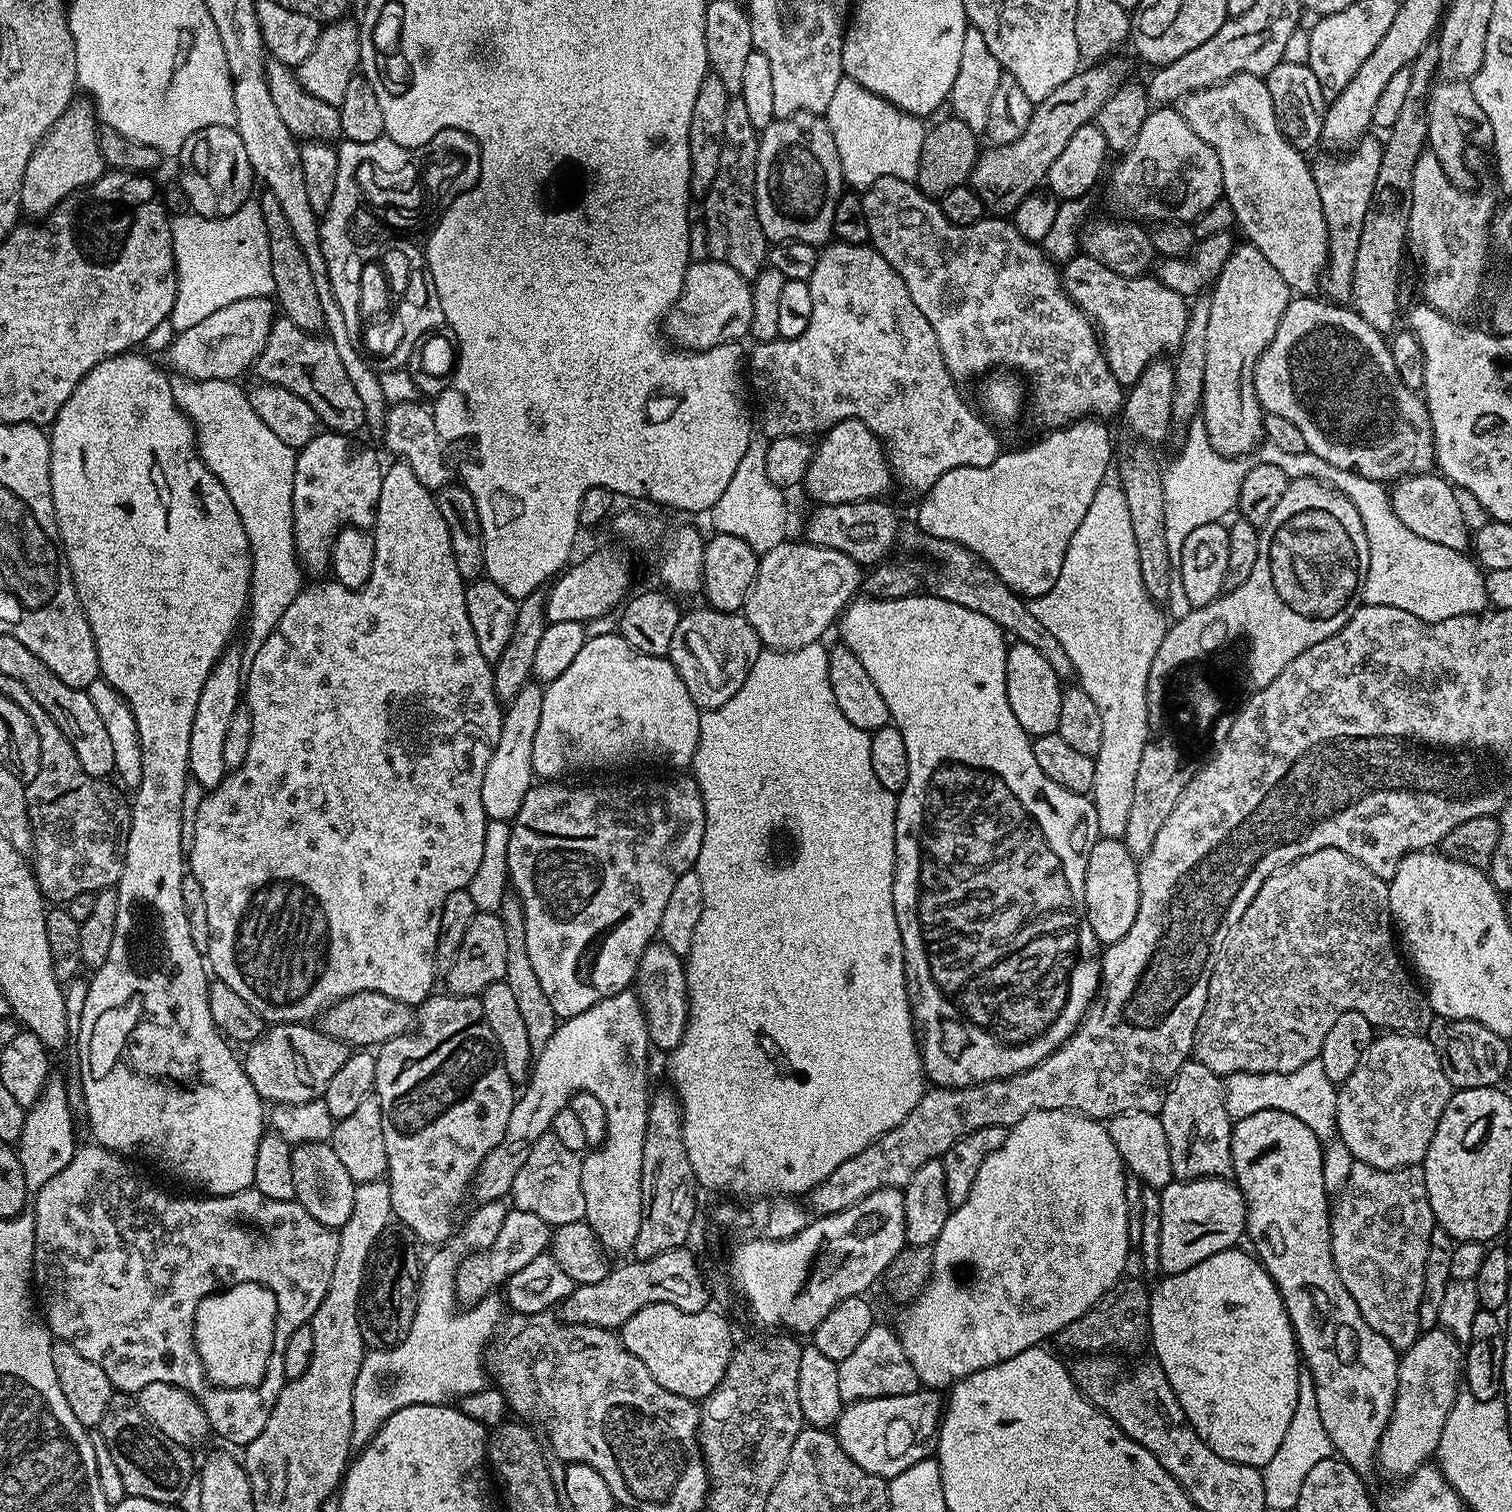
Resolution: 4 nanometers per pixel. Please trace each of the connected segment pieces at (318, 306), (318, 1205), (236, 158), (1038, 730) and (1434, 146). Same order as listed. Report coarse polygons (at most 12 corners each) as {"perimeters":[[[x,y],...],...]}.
{"perimeters":[[[270,191],[258,200],[275,303],[304,332],[324,328],[310,262]],[[331,1143],[292,1150],[295,1201],[338,1230],[356,1181]],[[235,127],[203,128],[180,147],[180,188],[198,216],[249,199]],[[1013,643],[1006,694],[1029,738],[1056,731],[1062,678]],[[1437,79],[1428,144],[1450,182],[1473,187],[1468,136],[1492,142],[1467,80]]]}

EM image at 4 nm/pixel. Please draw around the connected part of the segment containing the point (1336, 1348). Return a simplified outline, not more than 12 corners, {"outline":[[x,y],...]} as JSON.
{"outline":[[1232,1125],[1247,1239],[1335,1455],[1364,1474],[1400,1356],[1338,1278],[1321,1140]]}

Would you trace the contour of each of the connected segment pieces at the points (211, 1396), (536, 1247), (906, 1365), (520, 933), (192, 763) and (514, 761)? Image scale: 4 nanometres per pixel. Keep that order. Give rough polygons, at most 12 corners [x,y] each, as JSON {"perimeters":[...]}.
{"perimeters":[[[284,1374],[252,1388],[215,1387],[192,1376],[180,1387],[206,1414],[209,1429],[226,1434],[262,1434],[283,1390]],[[509,1211],[498,1238],[465,1255],[456,1295],[495,1293],[526,1262],[545,1255],[550,1225]],[[880,1322],[839,1365],[845,1402],[922,1388]],[[505,895],[503,980],[518,1001],[533,1053],[550,1042],[558,1018],[530,954],[519,896]],[[229,646],[198,694],[188,770],[204,790],[226,778],[222,745],[242,704],[243,651]],[[523,684],[482,777],[489,820],[515,820],[534,787],[544,688]]]}

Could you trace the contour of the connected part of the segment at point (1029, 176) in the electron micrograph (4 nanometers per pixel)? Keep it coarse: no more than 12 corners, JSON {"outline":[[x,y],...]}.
{"outline":[[1105,58],[1035,104],[1014,142],[976,157],[970,186],[1012,214],[1093,123],[1132,64]]}

